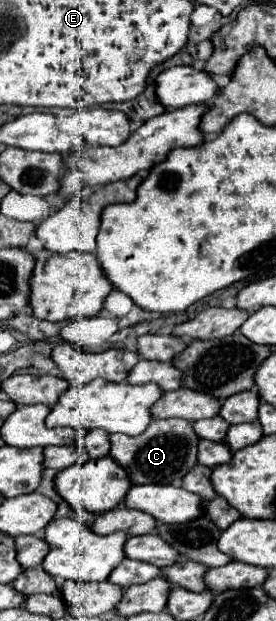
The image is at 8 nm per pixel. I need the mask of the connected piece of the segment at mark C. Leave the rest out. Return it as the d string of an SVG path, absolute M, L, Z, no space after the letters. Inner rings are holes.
M154 419L150 427L138 435L110 435L110 457L114 457L126 471L130 473L132 483L144 485L144 483L180 483L182 477L196 467L196 447L200 437L194 433L192 423L186 419Z

